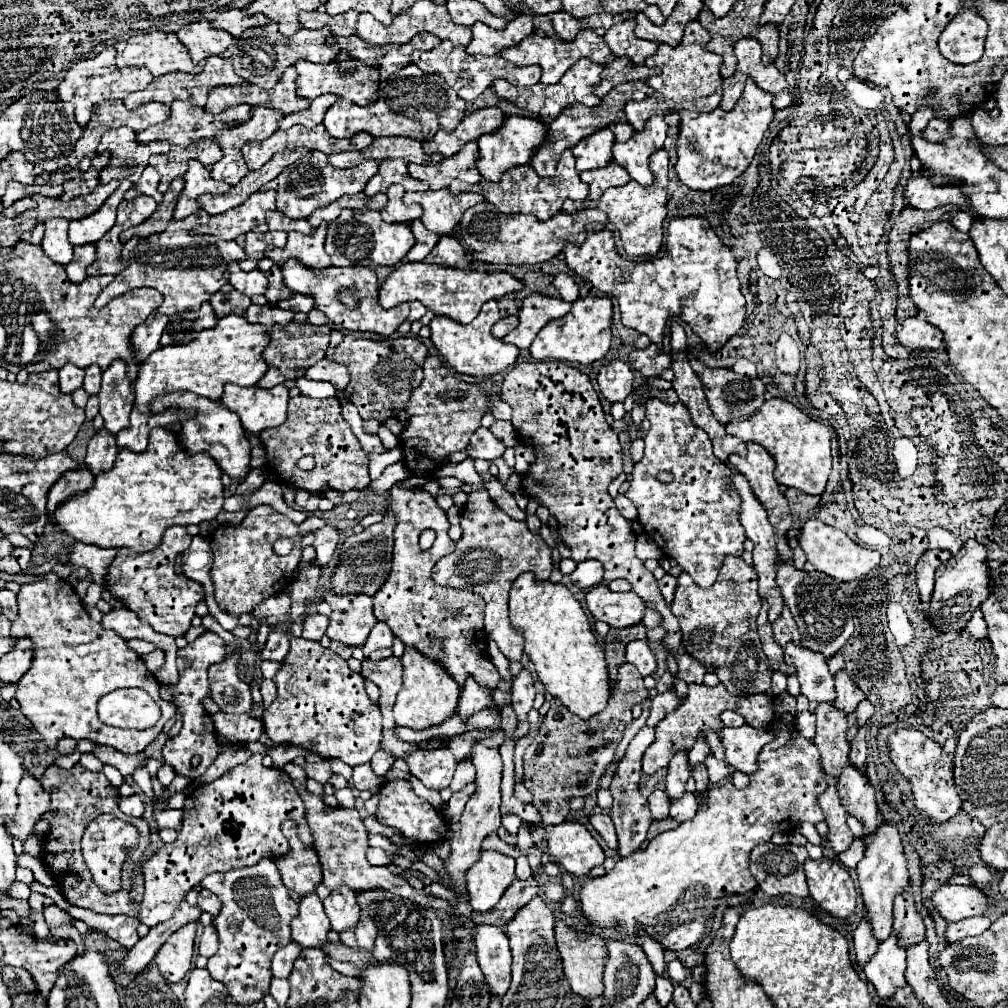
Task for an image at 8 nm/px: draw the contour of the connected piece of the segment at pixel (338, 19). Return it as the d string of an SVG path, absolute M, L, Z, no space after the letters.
M346 12L342 16L334 16L334 20L330 20L330 30L336 36L352 36L356 34L356 20L358 12Z

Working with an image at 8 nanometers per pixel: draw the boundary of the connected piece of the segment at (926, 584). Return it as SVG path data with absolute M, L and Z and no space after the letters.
M926 550L920 556L918 566L916 566L916 578L918 578L916 584L918 584L918 590L920 590L920 600L922 602L928 602L930 596L932 596L936 568L950 558L952 558L952 554L948 550Z

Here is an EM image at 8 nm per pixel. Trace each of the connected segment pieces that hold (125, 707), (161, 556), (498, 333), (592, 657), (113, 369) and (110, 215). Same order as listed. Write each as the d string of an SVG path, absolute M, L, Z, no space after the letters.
M124 688L98 700L98 716L106 726L148 730L158 722L160 710L144 690Z
M174 526L164 532L162 544L154 552L138 554L130 548L120 548L114 562L108 568L106 588L108 592L122 600L142 622L148 622L156 632L168 636L182 636L196 614L198 602L204 600L202 584L194 580L184 580L176 572L176 556L186 552L192 542L192 536L186 528Z
M506 316L506 318L500 318L494 328L492 328L492 334L496 338L504 338L510 330L514 330L518 326L518 316Z
M530 572L518 576L510 590L510 620L524 634L524 652L534 662L536 674L548 694L556 696L582 720L590 720L606 708L610 682L604 648L594 636L582 606L564 584L538 584Z
M122 360L112 362L112 366L102 374L102 388L98 398L104 428L110 434L118 434L120 430L128 428L134 388L130 378L126 376L126 364Z
M116 190L112 202L106 202L94 216L86 216L86 220L72 220L70 222L70 244L96 244L114 224L116 224L116 208L122 202L124 190Z

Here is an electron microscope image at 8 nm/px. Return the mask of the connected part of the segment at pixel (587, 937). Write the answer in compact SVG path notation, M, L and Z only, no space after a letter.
M556 922L556 944L558 944L558 952L562 956L562 964L564 964L564 974L570 982L570 988L576 996L584 998L584 1000L592 1000L598 998L604 992L604 984L602 984L602 972L604 972L604 964L606 964L606 940L600 936L592 936L592 934L576 934L574 928L566 926L564 922Z

